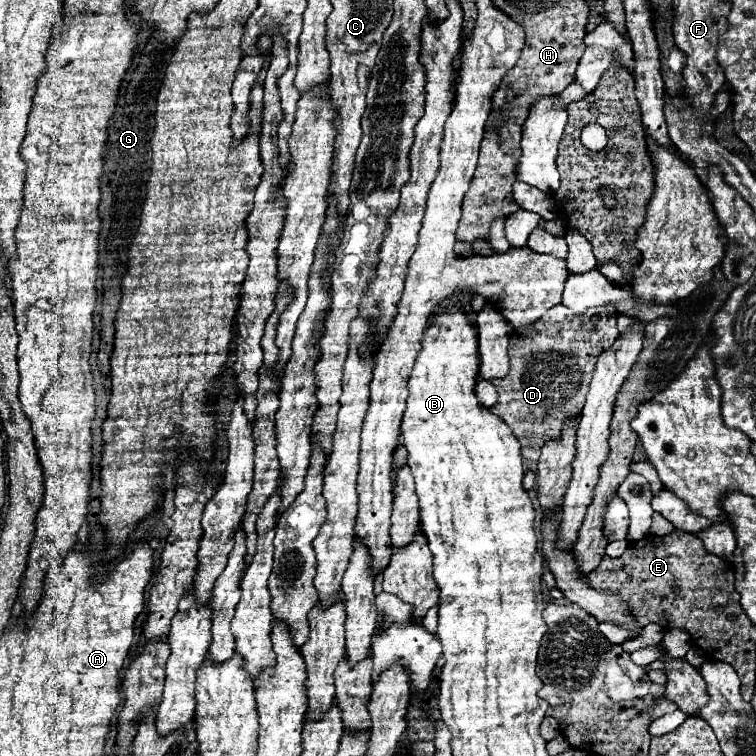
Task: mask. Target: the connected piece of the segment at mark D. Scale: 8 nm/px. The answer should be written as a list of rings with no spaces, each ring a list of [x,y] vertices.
[[[560,303],[547,310],[547,312],[538,319],[539,321],[535,321],[534,323],[531,323],[531,325],[520,327],[513,331],[511,341],[509,341],[511,369],[509,369],[507,377],[503,377],[503,379],[493,379],[493,381],[491,381],[491,383],[495,385],[495,389],[497,389],[497,393],[499,393],[499,403],[491,409],[491,413],[495,413],[497,417],[501,417],[501,419],[509,425],[509,429],[513,431],[513,435],[519,439],[519,443],[521,443],[521,447],[523,447],[523,457],[525,457],[525,459],[529,459],[529,461],[537,461],[539,455],[541,455],[541,447],[545,445],[545,441],[551,441],[553,437],[561,437],[561,429],[563,429],[565,421],[567,421],[569,417],[577,417],[577,415],[581,413],[581,409],[583,409],[583,405],[585,405],[585,395],[587,395],[587,389],[589,389],[589,381],[591,381],[591,375],[593,375],[593,369],[595,369],[595,361],[597,361],[597,357],[599,357],[605,349],[609,349],[609,347],[613,345],[613,341],[619,337],[619,335],[587,335],[589,329],[567,329],[567,323],[571,325],[571,321],[573,321],[575,317],[597,317],[597,319],[605,319],[607,315],[611,315],[611,317],[616,316],[617,322],[616,309],[612,305],[591,308],[586,310],[585,313],[573,313],[573,311],[567,307],[563,307]]]

